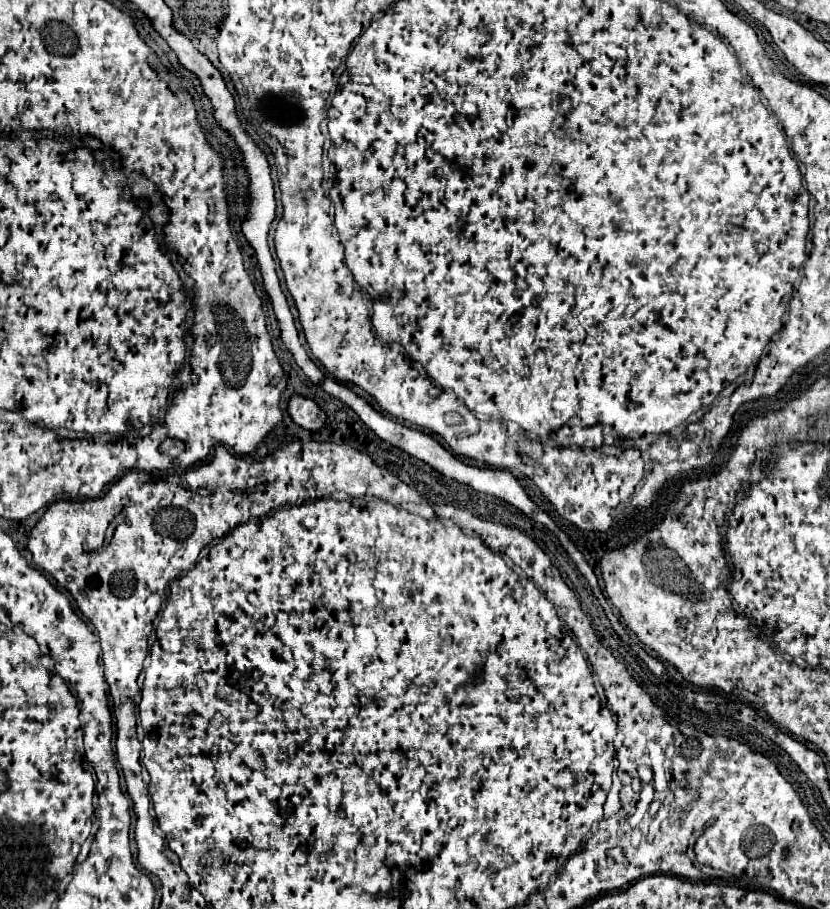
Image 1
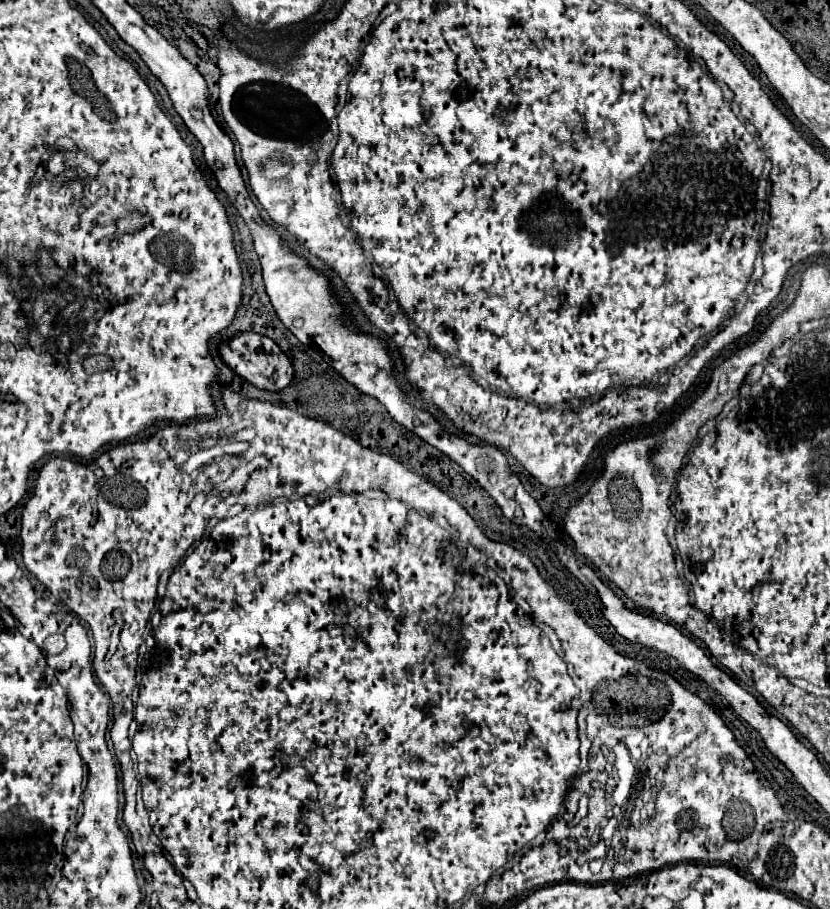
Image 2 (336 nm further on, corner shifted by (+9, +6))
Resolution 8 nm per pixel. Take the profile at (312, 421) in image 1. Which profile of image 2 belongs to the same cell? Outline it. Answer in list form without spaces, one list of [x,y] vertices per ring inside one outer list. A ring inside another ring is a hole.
[[[240,333],[230,343],[220,345],[220,355],[228,367],[232,367],[240,377],[252,383],[258,389],[266,391],[282,391],[294,379],[294,367],[286,353],[268,337],[258,333]]]

